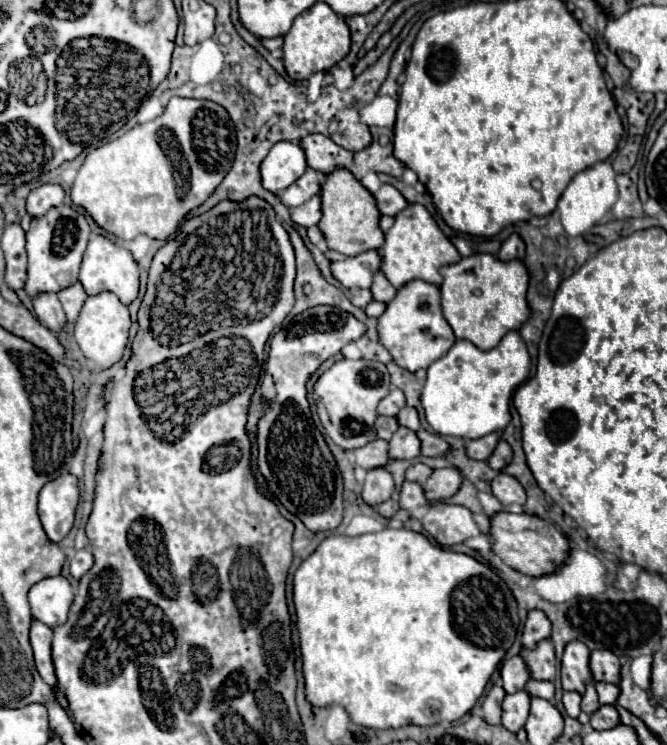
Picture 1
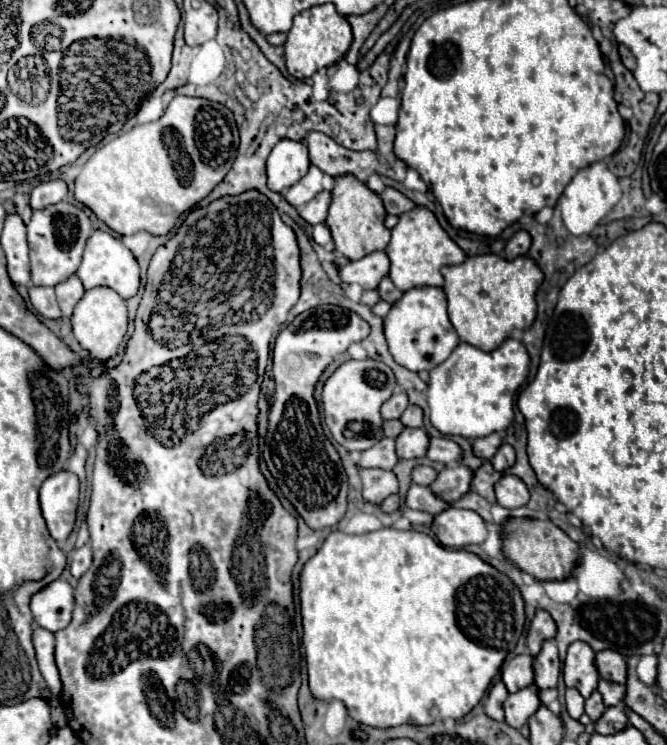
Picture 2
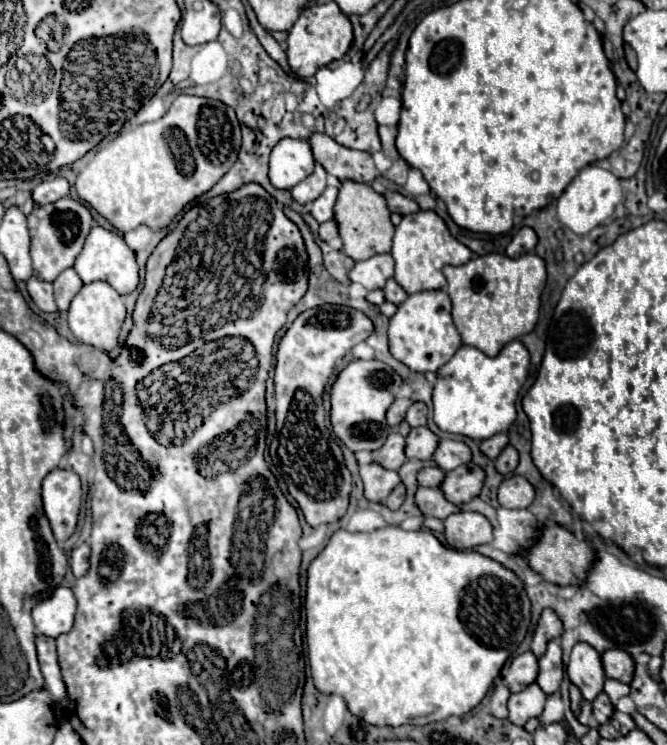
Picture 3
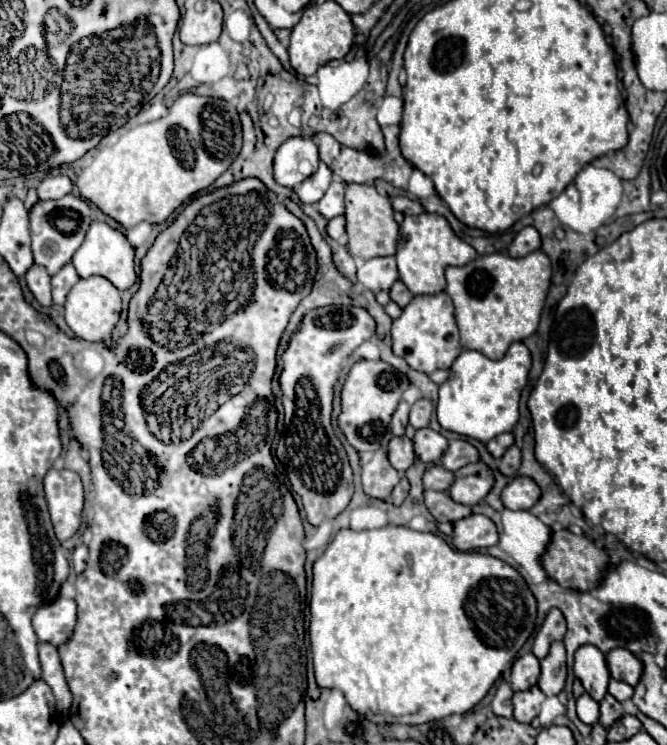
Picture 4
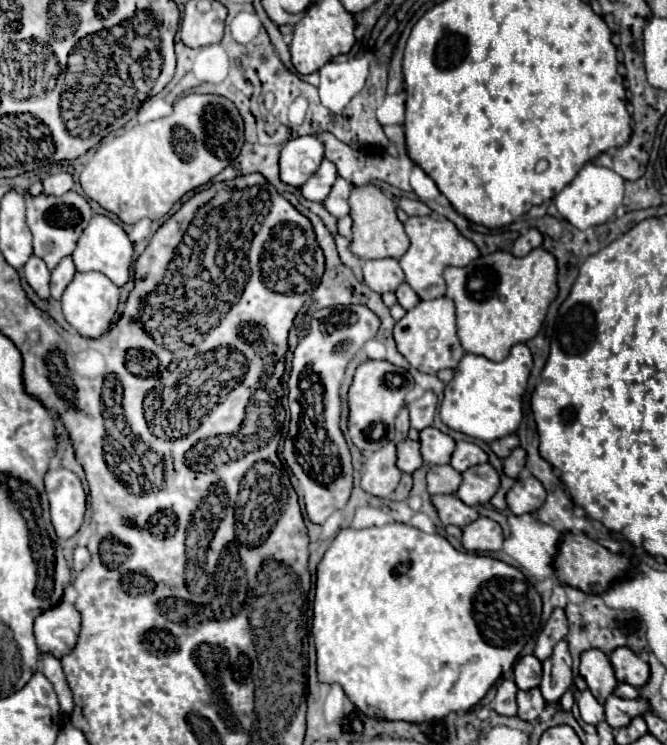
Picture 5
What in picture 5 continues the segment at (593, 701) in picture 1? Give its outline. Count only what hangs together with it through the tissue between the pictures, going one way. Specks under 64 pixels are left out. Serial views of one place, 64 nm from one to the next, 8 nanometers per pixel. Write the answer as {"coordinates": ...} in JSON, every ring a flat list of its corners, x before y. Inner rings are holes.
{"coordinates":[[610,696,604,704,606,710,606,722,612,728,626,728,630,726,630,720,636,716,644,716,650,712,648,700,646,698,634,698,634,700,626,700,620,696]]}

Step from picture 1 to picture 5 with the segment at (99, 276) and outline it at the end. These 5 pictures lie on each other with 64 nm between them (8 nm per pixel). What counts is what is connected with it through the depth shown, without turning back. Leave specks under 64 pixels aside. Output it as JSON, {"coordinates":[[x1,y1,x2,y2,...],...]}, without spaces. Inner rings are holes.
{"coordinates":[[94,214,90,224,84,228,82,236,78,238,78,244,72,252,72,260,76,264,76,270,80,270,80,272,96,270,96,272,106,274,116,286,124,286,131,275,133,253,133,244,130,242,128,234,124,232,124,228,120,224,116,224,114,220,110,220,108,216]]}

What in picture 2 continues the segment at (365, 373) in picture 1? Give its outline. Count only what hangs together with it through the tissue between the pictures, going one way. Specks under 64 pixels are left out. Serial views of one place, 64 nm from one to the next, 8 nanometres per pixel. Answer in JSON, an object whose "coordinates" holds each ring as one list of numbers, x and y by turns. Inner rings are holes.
{"coordinates":[[348,360,344,362,324,384,322,390,322,402,326,412,326,424,338,444,342,444,346,450,368,450,374,444,378,444,384,438,384,418,380,416,380,406,394,394,396,390,396,378,394,372,380,360]]}

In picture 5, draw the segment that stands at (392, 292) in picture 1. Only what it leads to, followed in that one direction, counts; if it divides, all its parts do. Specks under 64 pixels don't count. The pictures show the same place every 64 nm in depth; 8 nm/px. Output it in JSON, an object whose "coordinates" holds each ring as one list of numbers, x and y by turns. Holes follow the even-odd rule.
{"coordinates":[[404,282,398,290,396,290,396,298,398,298,398,302,400,302,400,306,402,308,406,308,406,310,410,310,410,308,414,308,418,302,420,302,420,298,418,298,418,294]]}

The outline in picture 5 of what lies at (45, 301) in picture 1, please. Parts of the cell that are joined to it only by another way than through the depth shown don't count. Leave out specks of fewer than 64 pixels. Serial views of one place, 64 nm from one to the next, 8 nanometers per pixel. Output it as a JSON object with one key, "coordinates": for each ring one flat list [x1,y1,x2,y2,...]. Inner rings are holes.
{"coordinates":[[30,256,28,262,22,268,26,282,36,290,36,294,40,298,50,298,50,270,44,264,44,260,40,260,38,256]]}

